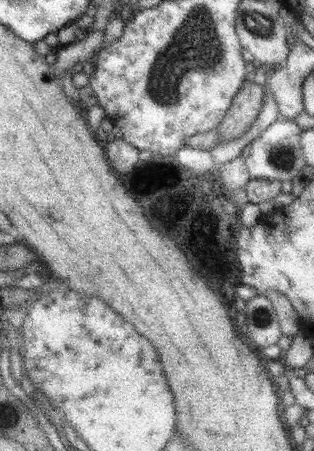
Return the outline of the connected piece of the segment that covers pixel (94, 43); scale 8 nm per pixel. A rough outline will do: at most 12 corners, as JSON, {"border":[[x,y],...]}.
{"border":[[103,31],[89,32],[58,50],[54,75],[72,71],[102,48]]}

